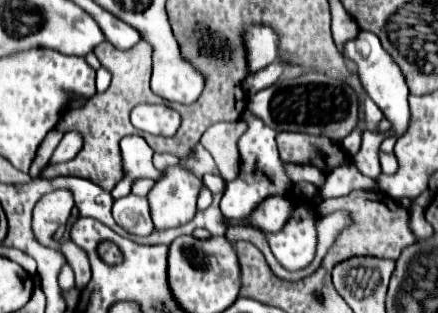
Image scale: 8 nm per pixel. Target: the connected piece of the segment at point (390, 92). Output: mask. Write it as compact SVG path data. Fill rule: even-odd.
M359 31L355 39L351 39L343 45L343 57L351 59L357 65L357 75L359 75L361 87L377 103L377 107L385 113L385 117L393 123L391 133L403 135L407 131L407 121L409 121L409 105L407 105L409 89L407 89L407 83L403 81L403 73L399 73L399 67L395 65L395 61L391 61L389 53L381 47L379 37L375 37L374 33Z

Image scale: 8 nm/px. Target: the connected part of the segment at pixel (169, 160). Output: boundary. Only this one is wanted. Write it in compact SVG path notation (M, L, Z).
M161 153L161 155L153 155L153 165L157 169L165 169L165 167L171 167L171 165L177 165L179 159L175 155L169 155L169 153Z

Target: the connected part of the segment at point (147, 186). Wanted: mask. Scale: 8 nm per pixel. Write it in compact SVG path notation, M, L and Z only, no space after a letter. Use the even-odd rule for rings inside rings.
M137 179L133 183L133 187L131 187L131 193L133 195L139 195L139 197L145 197L151 191L151 187L153 187L153 181L151 179Z

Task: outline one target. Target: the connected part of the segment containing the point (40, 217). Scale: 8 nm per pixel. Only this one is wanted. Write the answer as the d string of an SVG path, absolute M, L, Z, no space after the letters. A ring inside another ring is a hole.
M67 189L51 191L37 201L33 209L33 229L43 245L53 245L51 235L59 225L67 223L73 205L73 193Z

